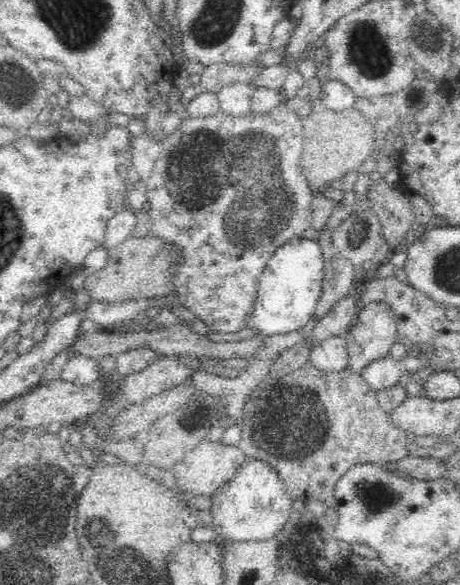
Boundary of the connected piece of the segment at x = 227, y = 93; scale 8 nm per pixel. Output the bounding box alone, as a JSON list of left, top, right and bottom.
[217,83,255,116]

